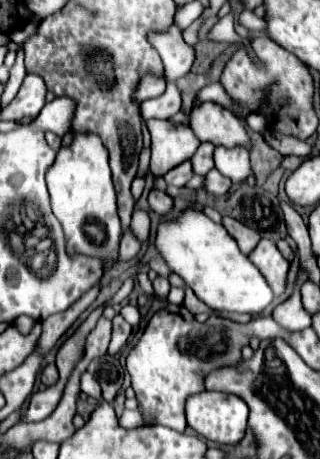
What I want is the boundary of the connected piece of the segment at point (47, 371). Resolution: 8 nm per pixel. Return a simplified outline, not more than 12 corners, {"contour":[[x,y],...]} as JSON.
{"contour":[[54,363],[42,367],[40,379],[46,387],[56,383]]}

